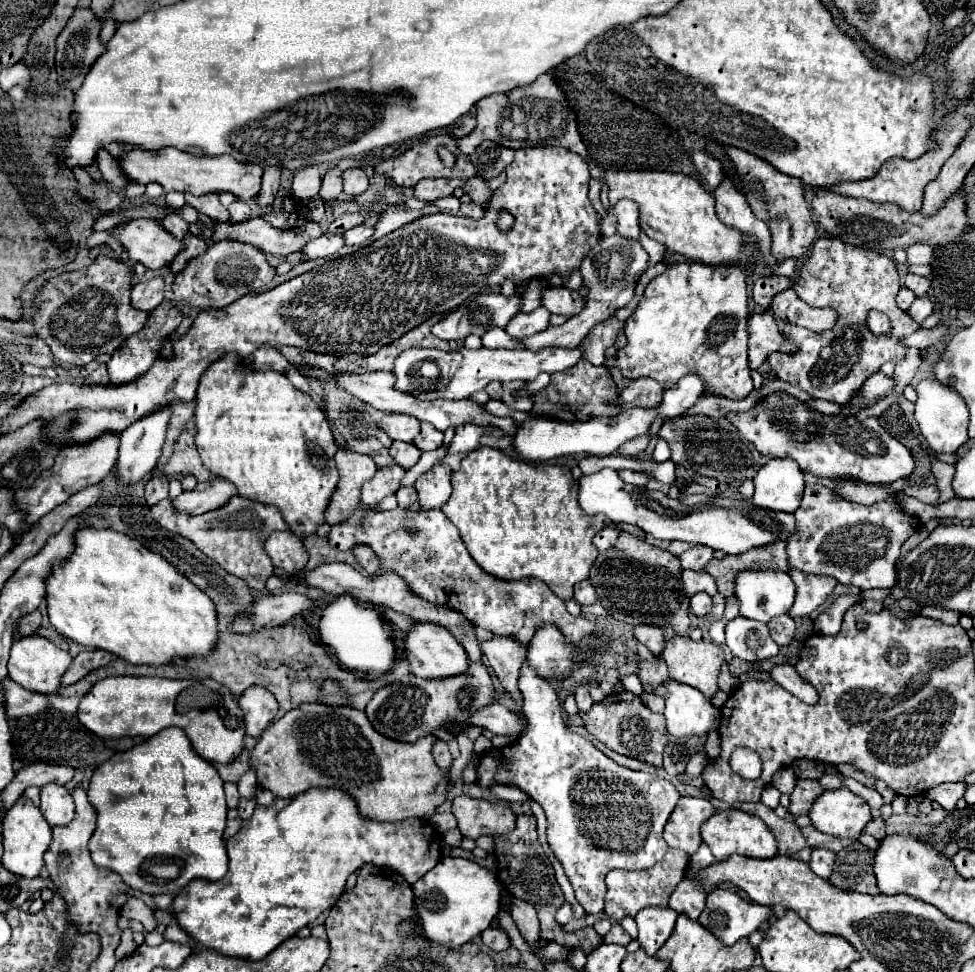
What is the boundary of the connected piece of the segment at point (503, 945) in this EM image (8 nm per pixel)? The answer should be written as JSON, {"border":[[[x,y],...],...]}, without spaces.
{"border":[[[488,928],[482,932],[482,942],[494,950],[494,952],[502,952],[510,946],[510,940],[508,940],[508,934],[502,930],[502,928]]]}

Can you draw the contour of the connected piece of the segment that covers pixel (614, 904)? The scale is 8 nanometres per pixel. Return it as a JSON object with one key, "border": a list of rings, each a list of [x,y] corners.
{"border":[[[668,848],[664,860],[648,870],[612,870],[612,872],[608,872],[604,912],[614,922],[620,922],[622,916],[626,916],[626,914],[636,916],[646,906],[668,906],[670,894],[674,892],[676,884],[684,878],[684,872],[686,872],[684,868],[688,866],[688,860],[690,860],[690,856],[686,852],[676,850],[676,848]]]}

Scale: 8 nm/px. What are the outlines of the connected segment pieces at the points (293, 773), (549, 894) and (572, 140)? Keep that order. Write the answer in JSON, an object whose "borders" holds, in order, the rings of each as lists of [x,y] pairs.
{"borders":[[[[314,702],[314,704],[302,704],[290,712],[286,712],[280,720],[276,720],[274,724],[270,724],[270,728],[262,734],[260,742],[256,744],[256,748],[252,750],[250,754],[250,768],[256,772],[256,780],[258,780],[258,786],[260,788],[266,788],[270,790],[274,796],[278,798],[296,798],[298,794],[302,792],[308,792],[312,788],[338,788],[342,792],[348,792],[354,796],[356,804],[358,804],[358,812],[362,818],[368,818],[368,820],[376,820],[376,822],[400,822],[400,820],[406,820],[406,818],[430,818],[434,814],[434,810],[444,802],[446,798],[446,786],[450,780],[450,776],[446,776],[436,764],[434,764],[434,758],[432,758],[432,744],[436,742],[436,736],[430,734],[430,736],[424,736],[420,740],[416,740],[414,744],[404,744],[404,742],[396,742],[396,740],[388,740],[384,736],[380,736],[372,724],[368,722],[366,718],[366,712],[362,710],[356,710],[352,706],[330,706],[330,704],[322,704],[322,702]]],[[[520,814],[516,816],[516,828],[510,834],[502,834],[502,836],[494,836],[496,842],[496,862],[498,862],[498,880],[506,884],[508,892],[514,894],[516,898],[530,902],[536,912],[538,912],[538,920],[540,920],[540,940],[544,942],[558,942],[570,950],[574,948],[582,948],[584,954],[590,954],[596,946],[600,946],[604,942],[604,938],[592,928],[584,928],[578,932],[564,932],[562,924],[556,922],[554,914],[556,910],[562,906],[564,900],[564,892],[560,888],[560,884],[554,878],[554,868],[548,860],[548,856],[544,854],[542,846],[538,842],[532,842],[530,836],[536,836],[536,820],[530,814]]],[[[546,72],[544,76],[540,76],[536,82],[532,82],[522,90],[512,90],[508,94],[492,94],[480,100],[476,108],[478,108],[476,128],[464,138],[456,138],[456,146],[464,154],[472,154],[480,142],[492,140],[512,150],[524,146],[564,146],[582,156],[586,162],[590,162],[588,148],[584,146],[582,132],[576,124],[576,116],[568,112],[568,100],[564,100],[564,92],[560,92],[556,76],[552,76],[550,72]]]]}

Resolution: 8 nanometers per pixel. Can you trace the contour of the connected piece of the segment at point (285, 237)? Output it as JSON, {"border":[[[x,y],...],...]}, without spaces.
{"border":[[[252,218],[246,222],[214,222],[212,240],[232,238],[238,242],[248,242],[250,246],[272,256],[286,256],[298,252],[312,238],[322,236],[322,228],[316,222],[306,222],[300,228],[278,230],[262,218]]]}

